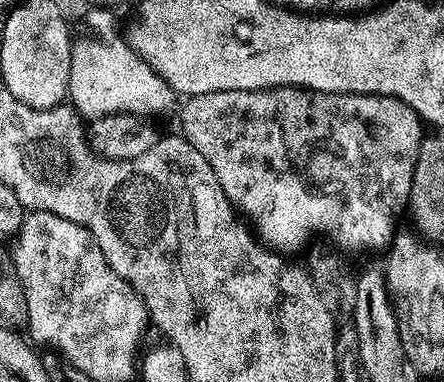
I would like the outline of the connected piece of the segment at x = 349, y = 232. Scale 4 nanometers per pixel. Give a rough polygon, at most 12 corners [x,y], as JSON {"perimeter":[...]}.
{"perimeter":[[297,86],[196,94],[181,137],[275,251],[382,250],[418,113]]}

